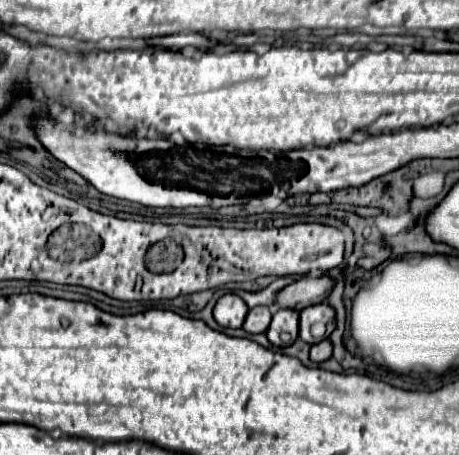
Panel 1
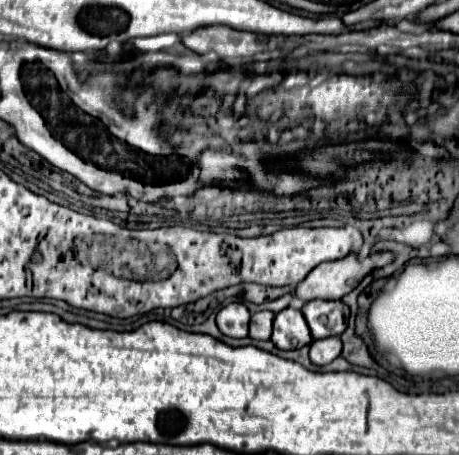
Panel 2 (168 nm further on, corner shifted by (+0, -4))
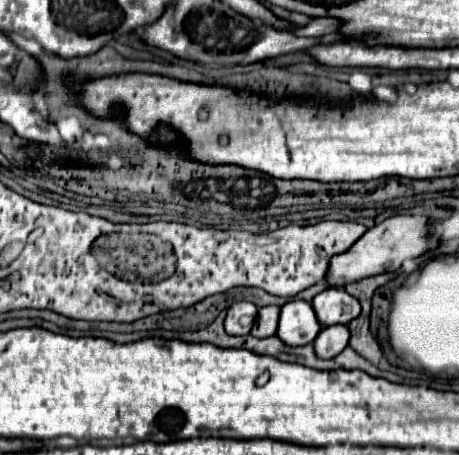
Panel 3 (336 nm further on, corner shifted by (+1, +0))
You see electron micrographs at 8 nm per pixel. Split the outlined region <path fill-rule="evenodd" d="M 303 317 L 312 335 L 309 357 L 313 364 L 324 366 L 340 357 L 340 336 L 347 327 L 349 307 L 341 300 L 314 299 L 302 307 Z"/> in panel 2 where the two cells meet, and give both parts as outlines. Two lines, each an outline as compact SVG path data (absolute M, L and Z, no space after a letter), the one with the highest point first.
M314 299L314 301L305 303L302 308L312 341L341 336L344 333L350 309L341 300Z
M340 336L327 337L327 339L312 341L309 346L309 357L313 364L324 366L329 365L331 361L340 357L342 341Z

